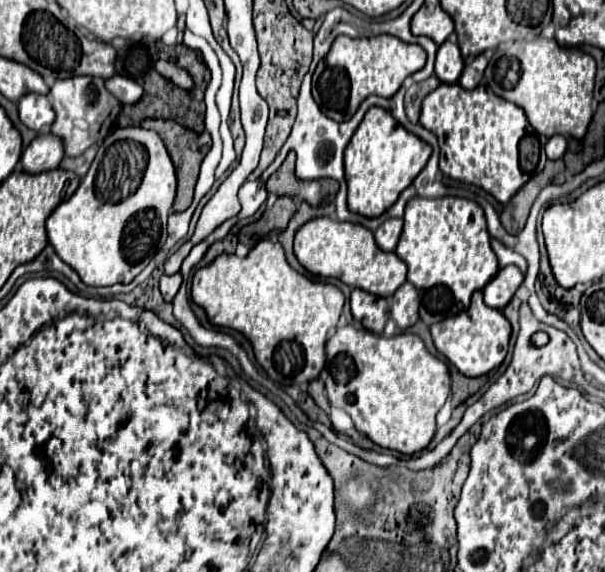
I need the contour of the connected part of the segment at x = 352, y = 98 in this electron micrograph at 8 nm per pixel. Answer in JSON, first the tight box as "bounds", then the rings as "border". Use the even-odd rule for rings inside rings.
{"bounds":[312,36,426,122],"border":[[[338,36],[326,56],[324,72],[316,74],[312,94],[326,116],[336,122],[348,120],[356,114],[358,106],[372,94],[390,98],[398,92],[402,82],[418,72],[426,64],[426,52],[418,44],[402,42],[394,36],[372,36],[372,38],[348,38]]]}

